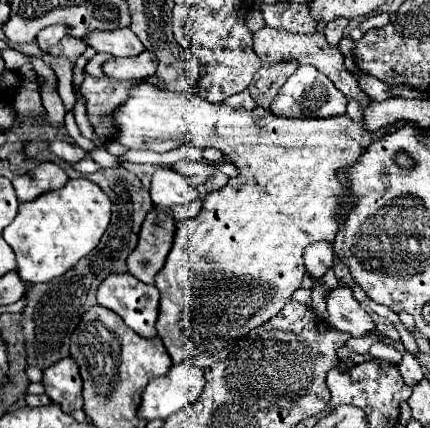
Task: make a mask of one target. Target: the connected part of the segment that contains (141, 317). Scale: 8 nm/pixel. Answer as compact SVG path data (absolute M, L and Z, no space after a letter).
M131 273L109 275L109 279L105 279L101 283L97 301L99 301L99 305L115 311L127 323L127 327L131 327L137 335L141 335L145 339L157 337L155 321L159 315L159 289L155 285L145 285L139 279L135 279Z

